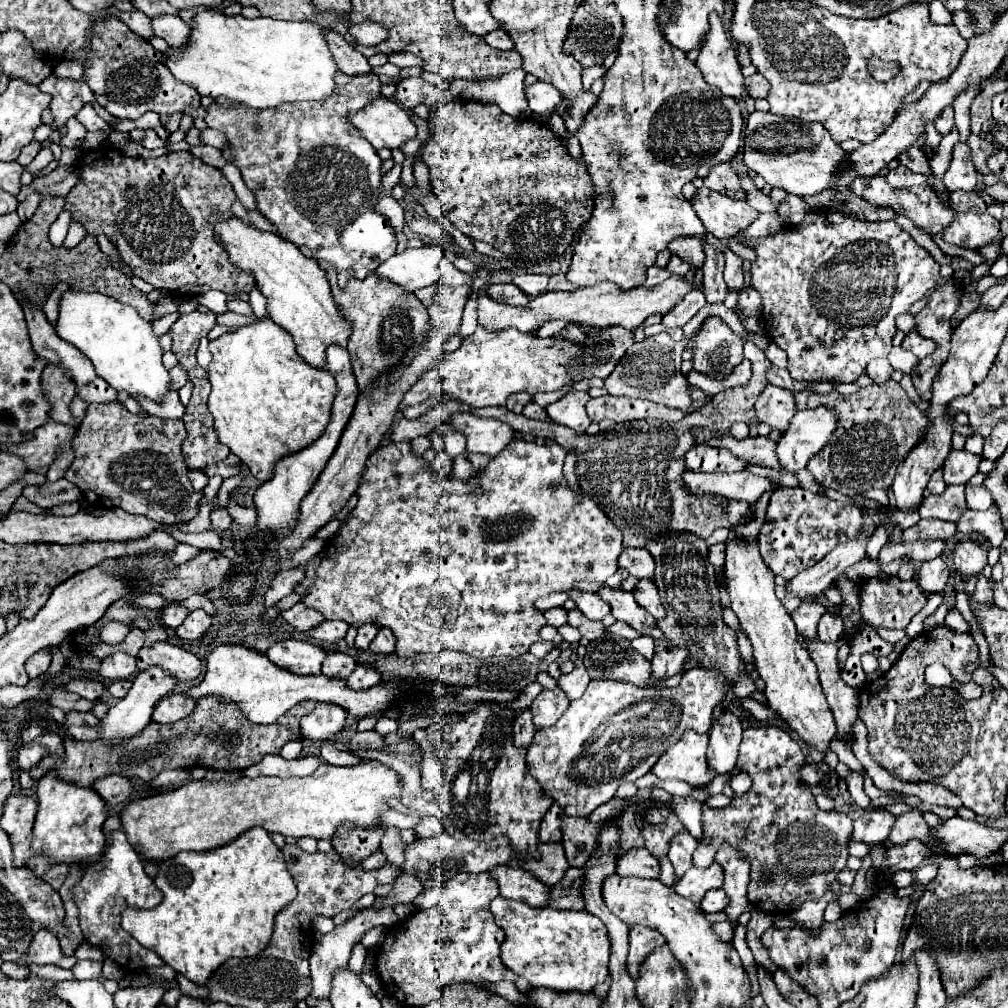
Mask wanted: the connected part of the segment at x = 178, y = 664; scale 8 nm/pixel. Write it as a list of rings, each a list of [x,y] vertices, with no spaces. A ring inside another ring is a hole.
[[[155,642],[137,654],[137,668],[147,670],[159,666],[169,672],[175,680],[193,680],[201,674],[201,662],[195,654],[173,646],[169,642]]]

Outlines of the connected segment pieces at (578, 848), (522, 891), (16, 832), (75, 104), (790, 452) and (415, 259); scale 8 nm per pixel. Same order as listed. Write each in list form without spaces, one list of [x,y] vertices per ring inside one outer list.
[[[563,816],[561,828],[569,866],[583,866],[597,844],[599,824],[591,824],[587,816]]]
[[[495,866],[489,870],[489,876],[497,882],[499,896],[503,898],[519,900],[537,908],[547,904],[547,886],[519,866]]]
[[[11,794],[5,800],[5,812],[1,816],[1,828],[9,834],[13,844],[13,862],[25,866],[25,860],[33,856],[31,828],[37,812],[37,802],[31,796]]]
[[[53,74],[49,78],[45,78],[39,84],[39,88],[41,88],[41,92],[51,94],[51,98],[53,98],[49,110],[53,114],[55,128],[53,128],[49,140],[59,144],[59,140],[61,140],[61,128],[65,126],[65,122],[69,118],[73,118],[83,108],[83,104],[95,102],[95,96],[93,96],[93,92],[89,90],[89,86],[85,82],[59,80]]]
[[[829,406],[799,410],[797,416],[793,416],[793,420],[789,424],[789,432],[783,432],[781,440],[777,442],[777,456],[781,460],[783,470],[785,472],[795,472],[797,468],[807,466],[809,458],[817,456],[821,452],[821,448],[825,448],[825,444],[833,436],[833,432],[837,428],[837,420],[839,420],[837,412],[833,408],[829,408]]]
[[[437,244],[407,248],[405,252],[393,254],[389,260],[379,264],[375,274],[405,288],[407,292],[415,292],[419,288],[439,282],[441,258],[443,258],[443,248]]]

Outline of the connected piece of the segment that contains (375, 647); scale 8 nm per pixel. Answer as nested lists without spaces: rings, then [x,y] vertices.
[[[381,628],[373,642],[369,644],[369,650],[373,652],[393,652],[395,650],[395,636],[389,632],[389,628]]]

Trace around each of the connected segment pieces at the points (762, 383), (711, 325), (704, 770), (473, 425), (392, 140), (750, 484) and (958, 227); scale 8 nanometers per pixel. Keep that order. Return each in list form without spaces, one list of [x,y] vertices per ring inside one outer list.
[[[745,340],[745,358],[753,364],[753,376],[745,386],[723,390],[717,394],[717,408],[707,404],[701,412],[695,412],[697,426],[717,430],[715,424],[731,424],[731,422],[751,422],[757,420],[755,402],[759,394],[769,386],[767,368],[771,362],[765,358],[765,352],[753,344],[753,340]]]
[[[711,316],[707,318],[701,328],[695,332],[695,336],[689,342],[689,348],[693,350],[693,368],[697,372],[703,372],[711,378],[725,378],[731,374],[731,370],[743,360],[743,338],[735,334],[721,318]]]
[[[693,730],[685,732],[673,748],[669,748],[651,768],[657,778],[677,778],[695,788],[701,788],[713,780],[705,760],[705,748],[709,734],[697,734]]]
[[[455,412],[449,426],[465,434],[469,454],[481,452],[487,456],[497,456],[497,452],[501,452],[501,448],[505,448],[505,444],[513,438],[513,430],[501,420],[479,418],[471,412]]]
[[[379,98],[363,110],[349,114],[351,124],[373,144],[375,150],[397,150],[401,144],[417,136],[417,128],[409,114],[393,100]]]
[[[685,472],[685,486],[697,494],[719,494],[725,498],[745,500],[755,504],[767,490],[773,488],[773,482],[763,476],[755,476],[751,472],[737,474],[701,474],[701,472]]]
[[[955,214],[955,220],[943,230],[943,240],[961,248],[983,248],[997,240],[999,222],[985,214]]]

